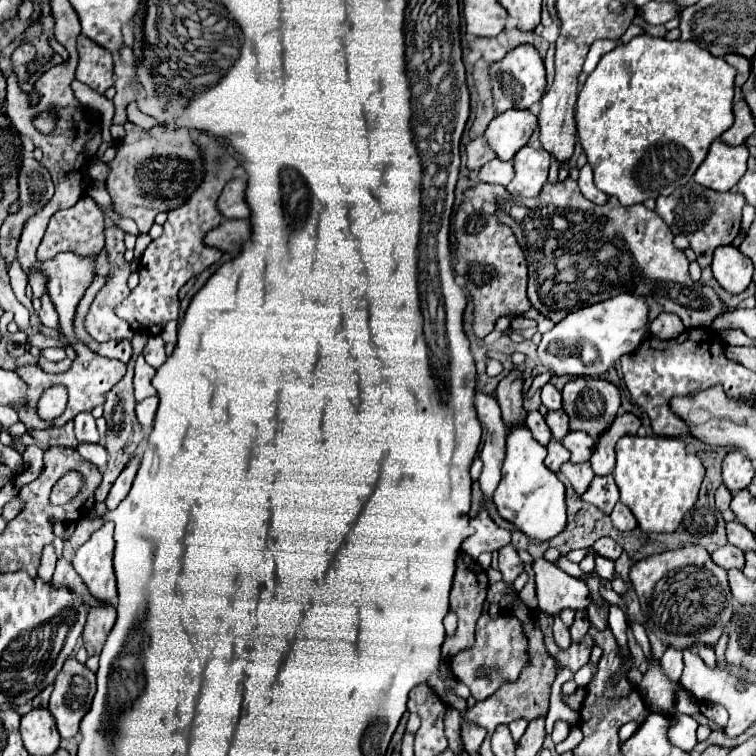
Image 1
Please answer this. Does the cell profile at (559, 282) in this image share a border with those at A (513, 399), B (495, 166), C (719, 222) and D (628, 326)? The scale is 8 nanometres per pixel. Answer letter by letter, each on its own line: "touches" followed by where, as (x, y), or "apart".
A: apart
B: touches (493, 184)
C: touches (664, 222)
D: touches (602, 301)

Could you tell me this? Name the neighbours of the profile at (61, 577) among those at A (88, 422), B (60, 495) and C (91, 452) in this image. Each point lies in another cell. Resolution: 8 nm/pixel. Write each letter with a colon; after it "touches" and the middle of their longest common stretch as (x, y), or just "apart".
A: apart
B: apart
C: apart

